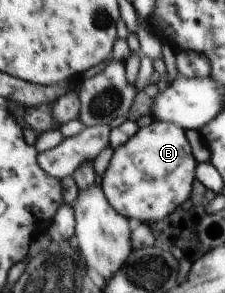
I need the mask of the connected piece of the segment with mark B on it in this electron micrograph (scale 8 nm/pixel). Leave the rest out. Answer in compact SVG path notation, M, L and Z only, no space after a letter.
M154 120L114 149L109 167L102 175L101 188L118 214L127 219L137 218L141 223L158 222L179 206L187 205L197 164L185 131L174 123Z

